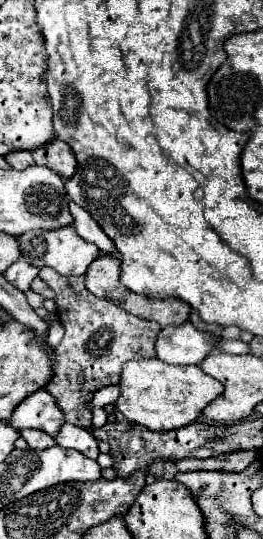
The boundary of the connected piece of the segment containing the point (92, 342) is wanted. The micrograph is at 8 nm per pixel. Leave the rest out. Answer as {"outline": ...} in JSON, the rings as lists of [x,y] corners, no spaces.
{"outline":[[[43,267],[39,277],[55,291],[57,315],[65,327],[63,341],[55,347],[53,377],[45,389],[57,399],[57,405],[65,413],[65,421],[89,429],[92,425],[92,412],[85,409],[93,393],[103,385],[119,383],[121,367],[133,359],[155,357],[155,339],[161,327],[153,321],[131,315],[109,299],[95,297],[85,289],[85,277],[65,277],[57,275],[51,267]]]}

